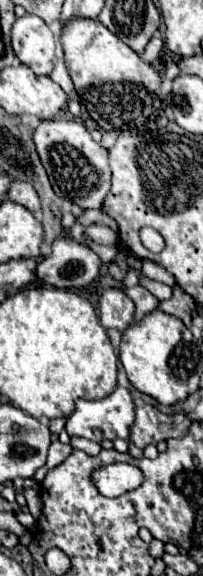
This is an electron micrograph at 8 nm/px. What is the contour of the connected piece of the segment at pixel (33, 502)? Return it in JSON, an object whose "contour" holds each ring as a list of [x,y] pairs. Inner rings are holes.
{"contour":[[[29,488],[23,492],[23,495],[27,501],[27,507],[31,515],[36,521],[39,520],[42,509],[42,502],[40,498],[40,491],[36,488]]]}

